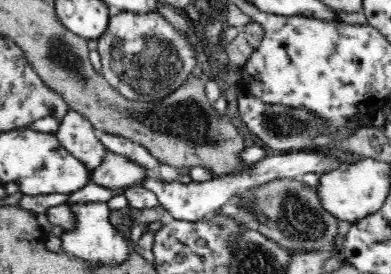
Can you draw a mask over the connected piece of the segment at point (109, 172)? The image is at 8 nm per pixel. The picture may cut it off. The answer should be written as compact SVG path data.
M107 149L105 158L101 164L91 172L90 176L95 184L108 188L109 190L122 190L127 186L139 185L143 182L144 178L149 176L150 172L147 168L141 168L138 164L131 162L127 157L115 154Z

